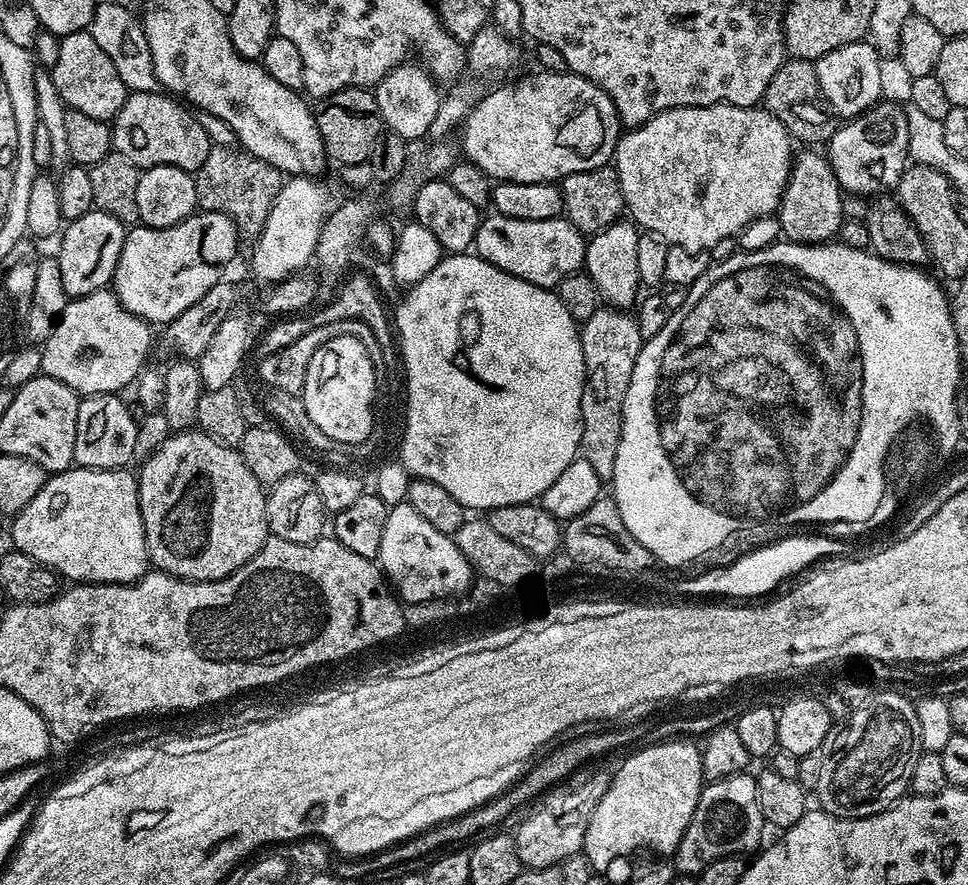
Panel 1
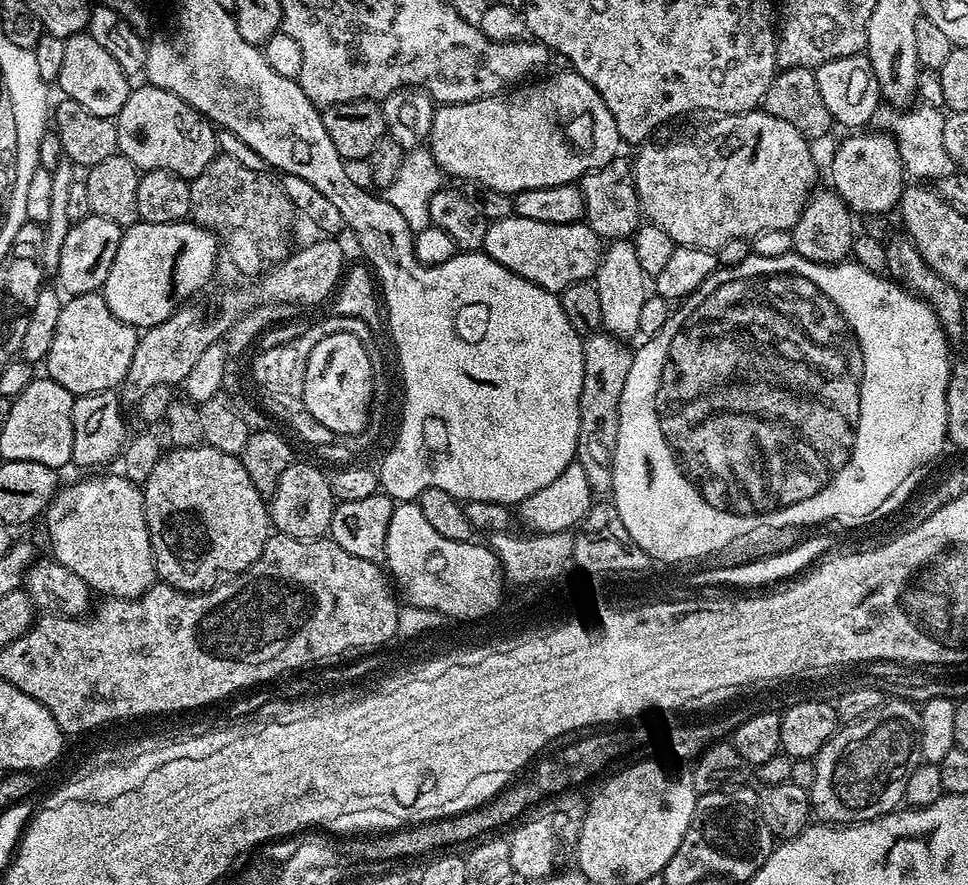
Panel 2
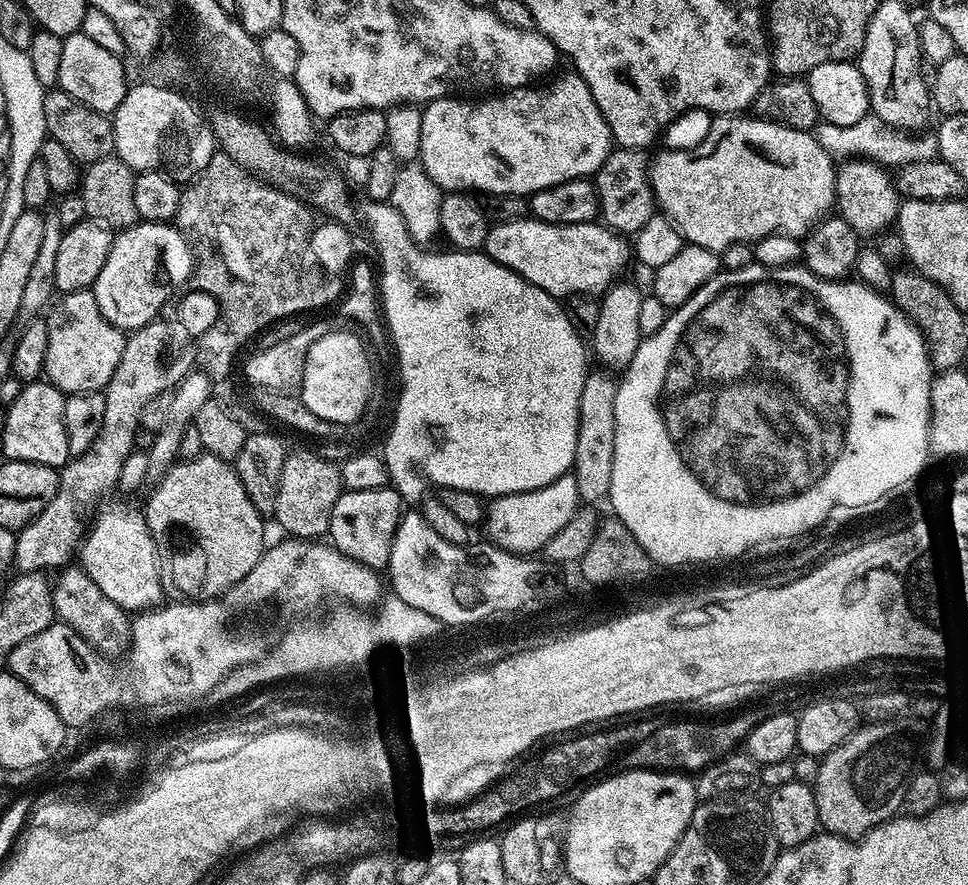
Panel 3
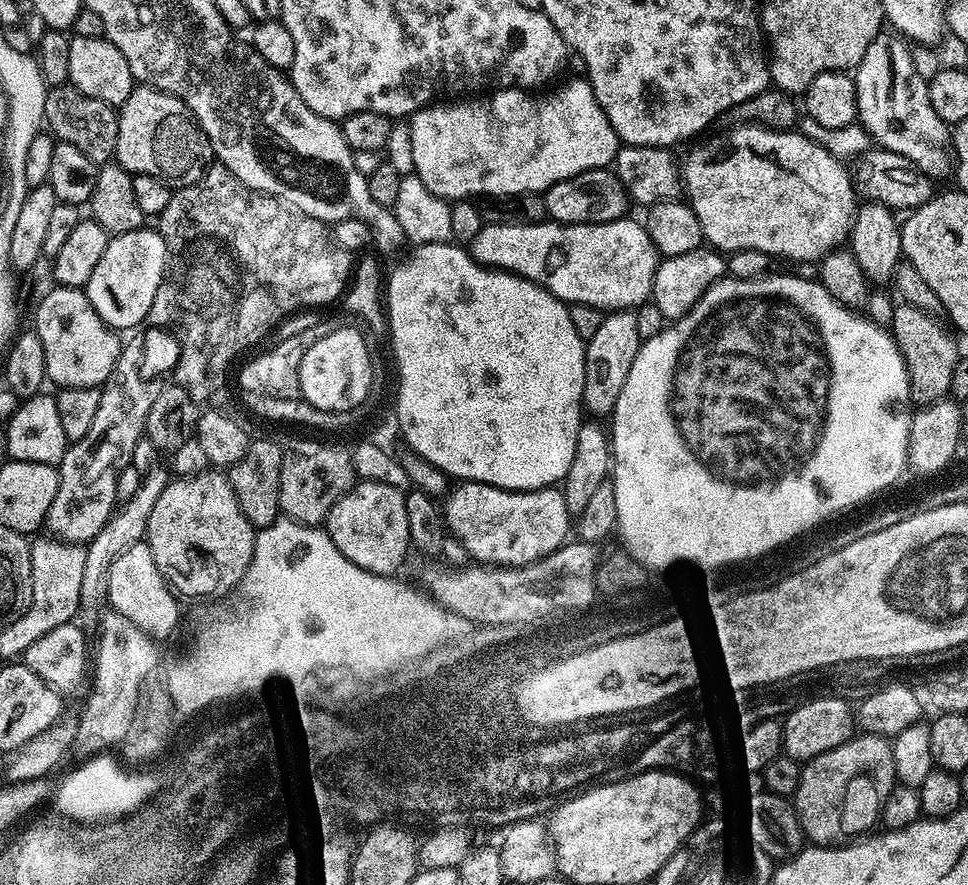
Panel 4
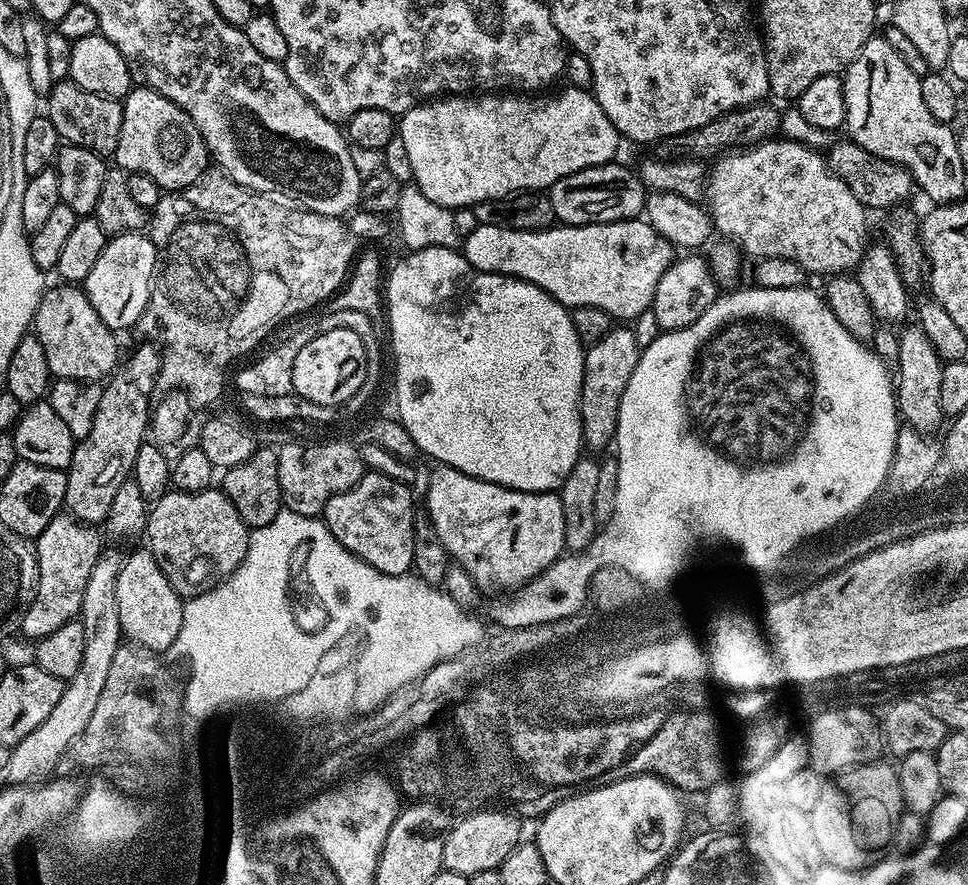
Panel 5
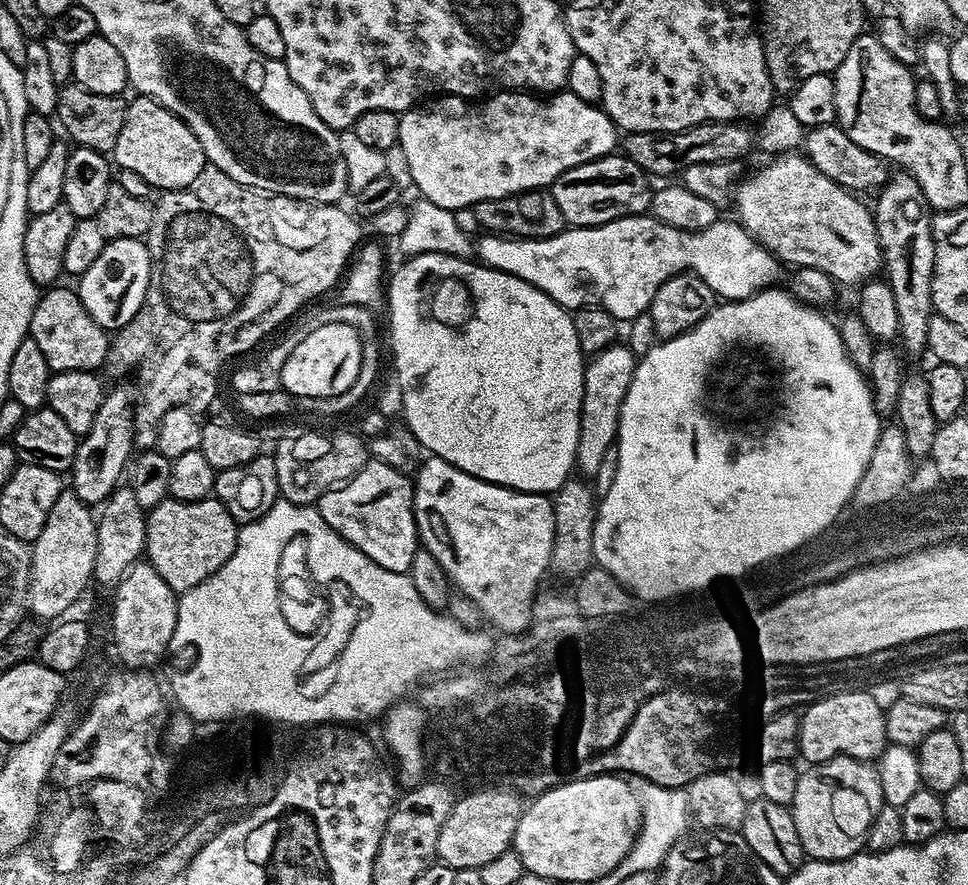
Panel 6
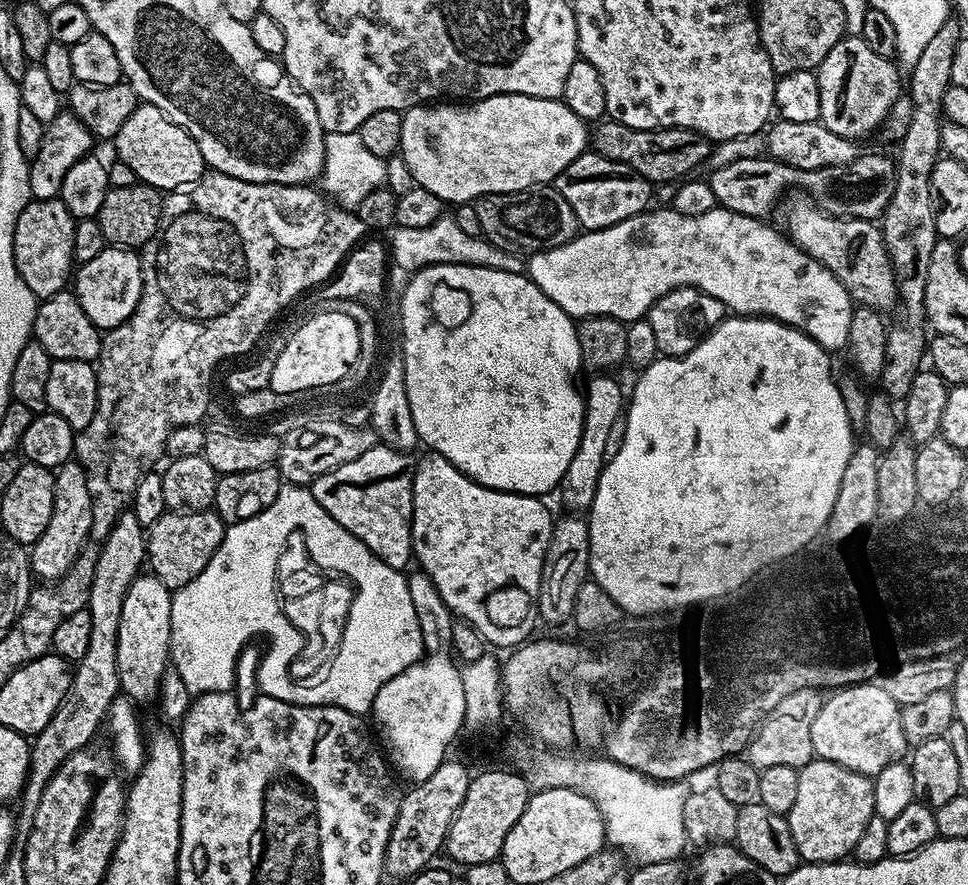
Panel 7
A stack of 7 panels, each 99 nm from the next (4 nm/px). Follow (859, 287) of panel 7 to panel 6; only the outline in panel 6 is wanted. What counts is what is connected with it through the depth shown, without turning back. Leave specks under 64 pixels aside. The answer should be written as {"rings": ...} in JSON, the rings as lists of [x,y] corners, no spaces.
{"rings":[[[784,154],[773,160],[776,160],[773,164],[758,169],[753,176],[745,175],[737,183],[734,204],[736,200],[735,219],[738,223],[785,265],[822,270],[822,274],[826,274],[837,285],[859,286],[873,279],[881,271],[882,253],[876,221],[869,205],[867,208],[859,195],[823,176],[803,155]]]}

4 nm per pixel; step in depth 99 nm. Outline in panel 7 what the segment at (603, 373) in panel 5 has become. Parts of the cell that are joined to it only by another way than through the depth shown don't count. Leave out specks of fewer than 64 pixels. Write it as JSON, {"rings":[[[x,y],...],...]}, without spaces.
{"rings":[[[596,374],[588,385],[583,385],[584,421],[582,422],[582,438],[578,438],[578,450],[574,450],[574,458],[570,458],[570,466],[566,466],[566,474],[562,474],[558,485],[560,500],[567,511],[572,514],[584,514],[594,502],[594,494],[598,490],[598,478],[602,478],[602,470],[606,463],[606,442],[610,438],[610,430],[614,422],[622,418],[626,408],[626,392],[612,374]]]}

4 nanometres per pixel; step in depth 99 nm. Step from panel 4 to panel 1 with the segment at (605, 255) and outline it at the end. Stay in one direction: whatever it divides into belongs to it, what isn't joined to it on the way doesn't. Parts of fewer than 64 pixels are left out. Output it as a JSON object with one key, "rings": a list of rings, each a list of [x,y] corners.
{"rings":[[[485,215],[476,227],[474,252],[495,268],[532,284],[556,286],[583,265],[585,237],[567,218],[554,216],[549,220],[523,220],[491,215]]]}

